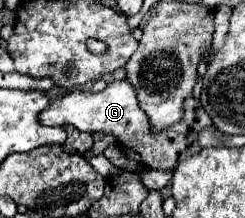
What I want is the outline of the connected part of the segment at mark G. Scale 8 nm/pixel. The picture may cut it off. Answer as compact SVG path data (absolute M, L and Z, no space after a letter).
M125 79L109 83L105 87L105 91L101 91L101 93L71 91L63 97L57 97L49 103L49 107L45 111L41 111L39 119L43 125L73 125L75 129L79 129L83 133L95 133L95 131L113 133L121 145L131 147L135 153L139 153L141 161L149 169L175 169L177 163L185 161L187 157L195 155L201 149L197 143L199 131L213 125L209 115L201 107L201 103L197 99L187 99L185 115L179 123L175 123L173 127L169 127L165 131L151 133L149 119L147 119L145 111L139 107L135 89Z

